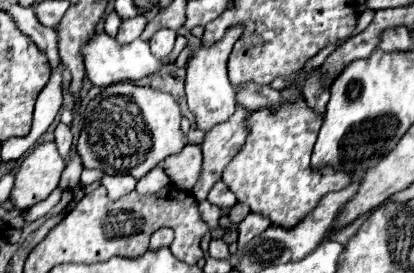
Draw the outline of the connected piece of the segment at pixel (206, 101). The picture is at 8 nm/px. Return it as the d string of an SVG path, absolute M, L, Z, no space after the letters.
M234 24L232 28L228 28L228 32L224 34L222 40L214 42L214 44L202 44L200 48L196 48L186 64L186 100L190 110L196 116L198 128L202 132L208 132L210 128L214 128L220 122L226 122L234 110L236 110L236 92L228 80L228 72L226 72L226 62L228 62L228 54L236 42L243 34L244 26L242 24Z

